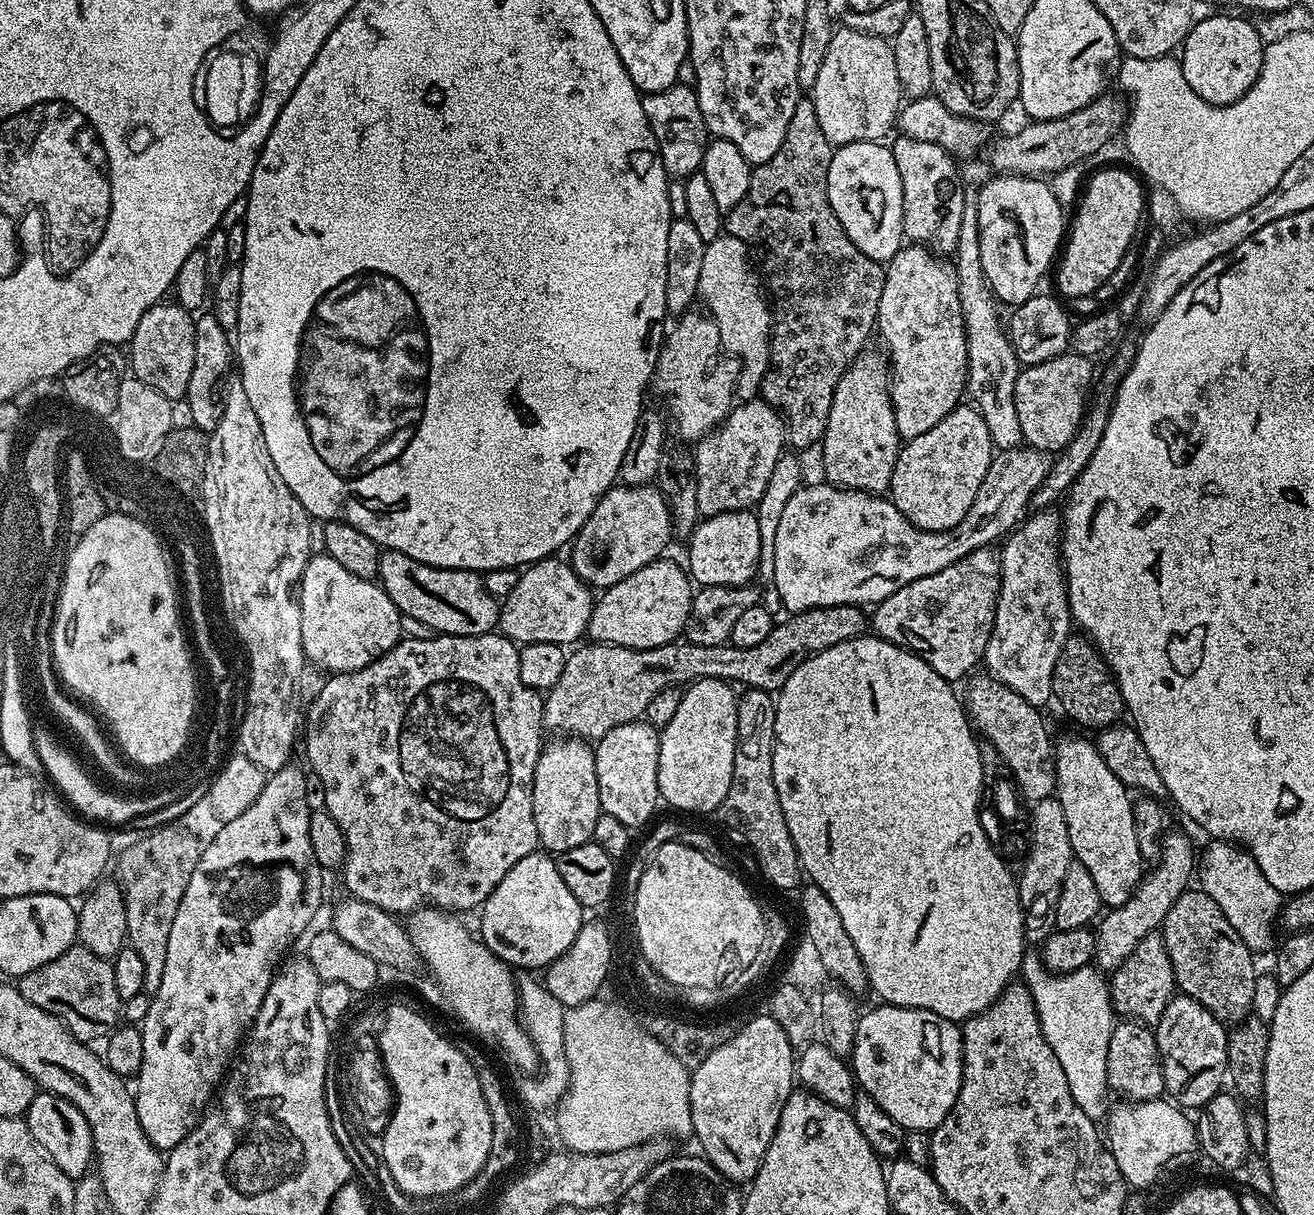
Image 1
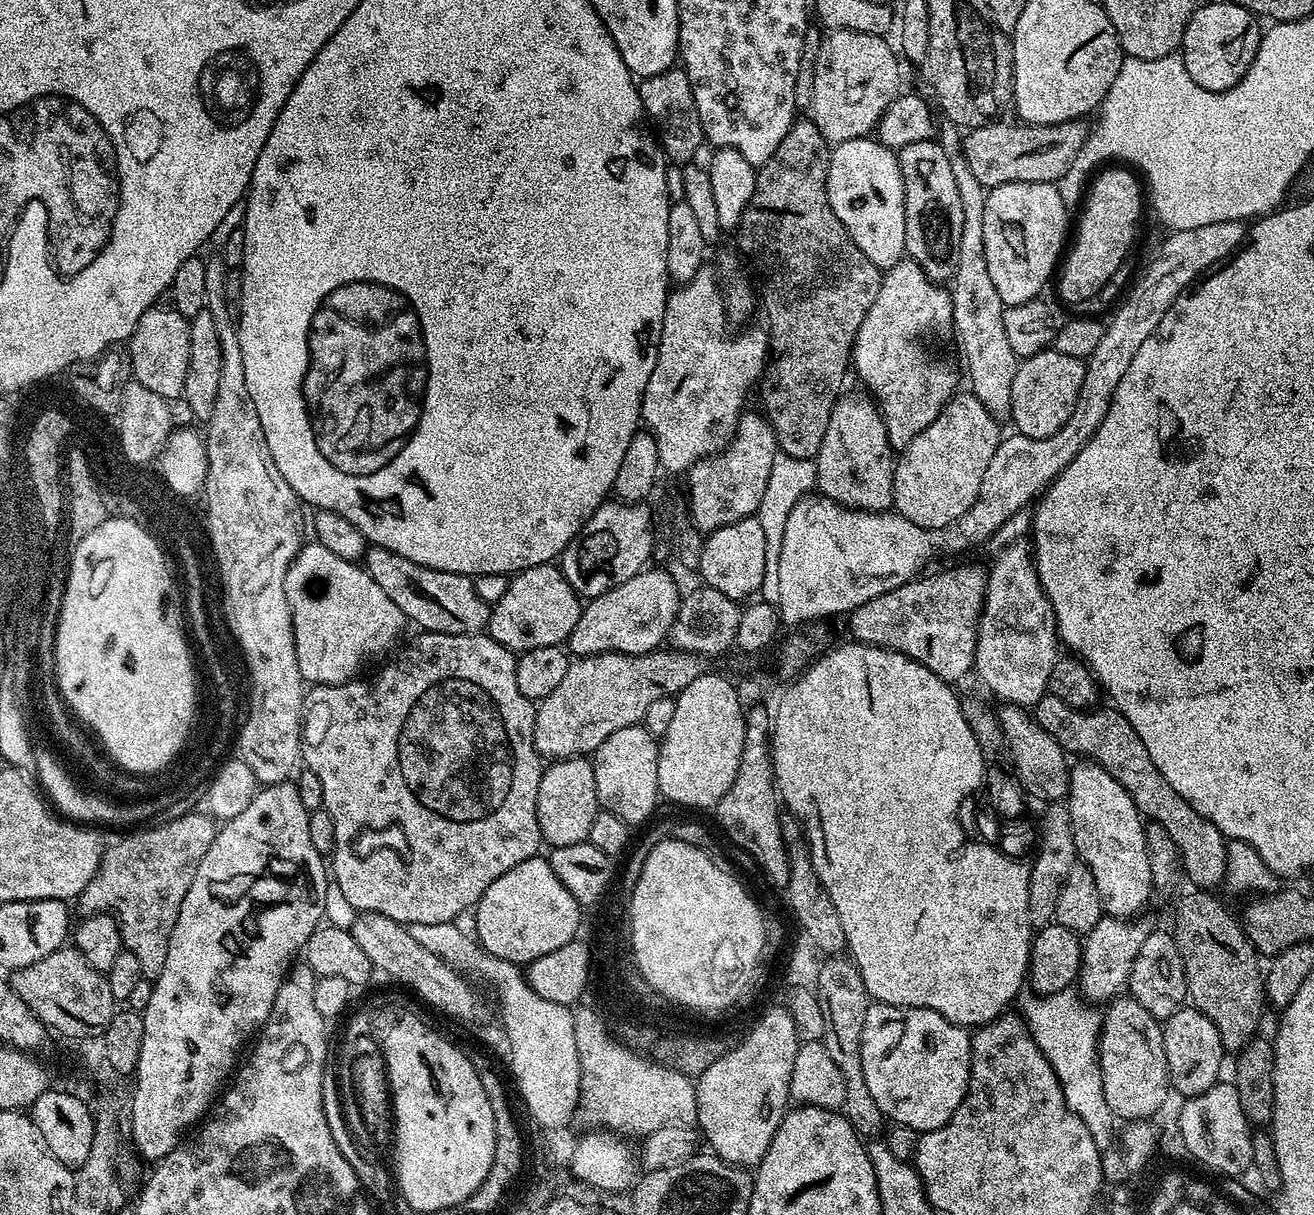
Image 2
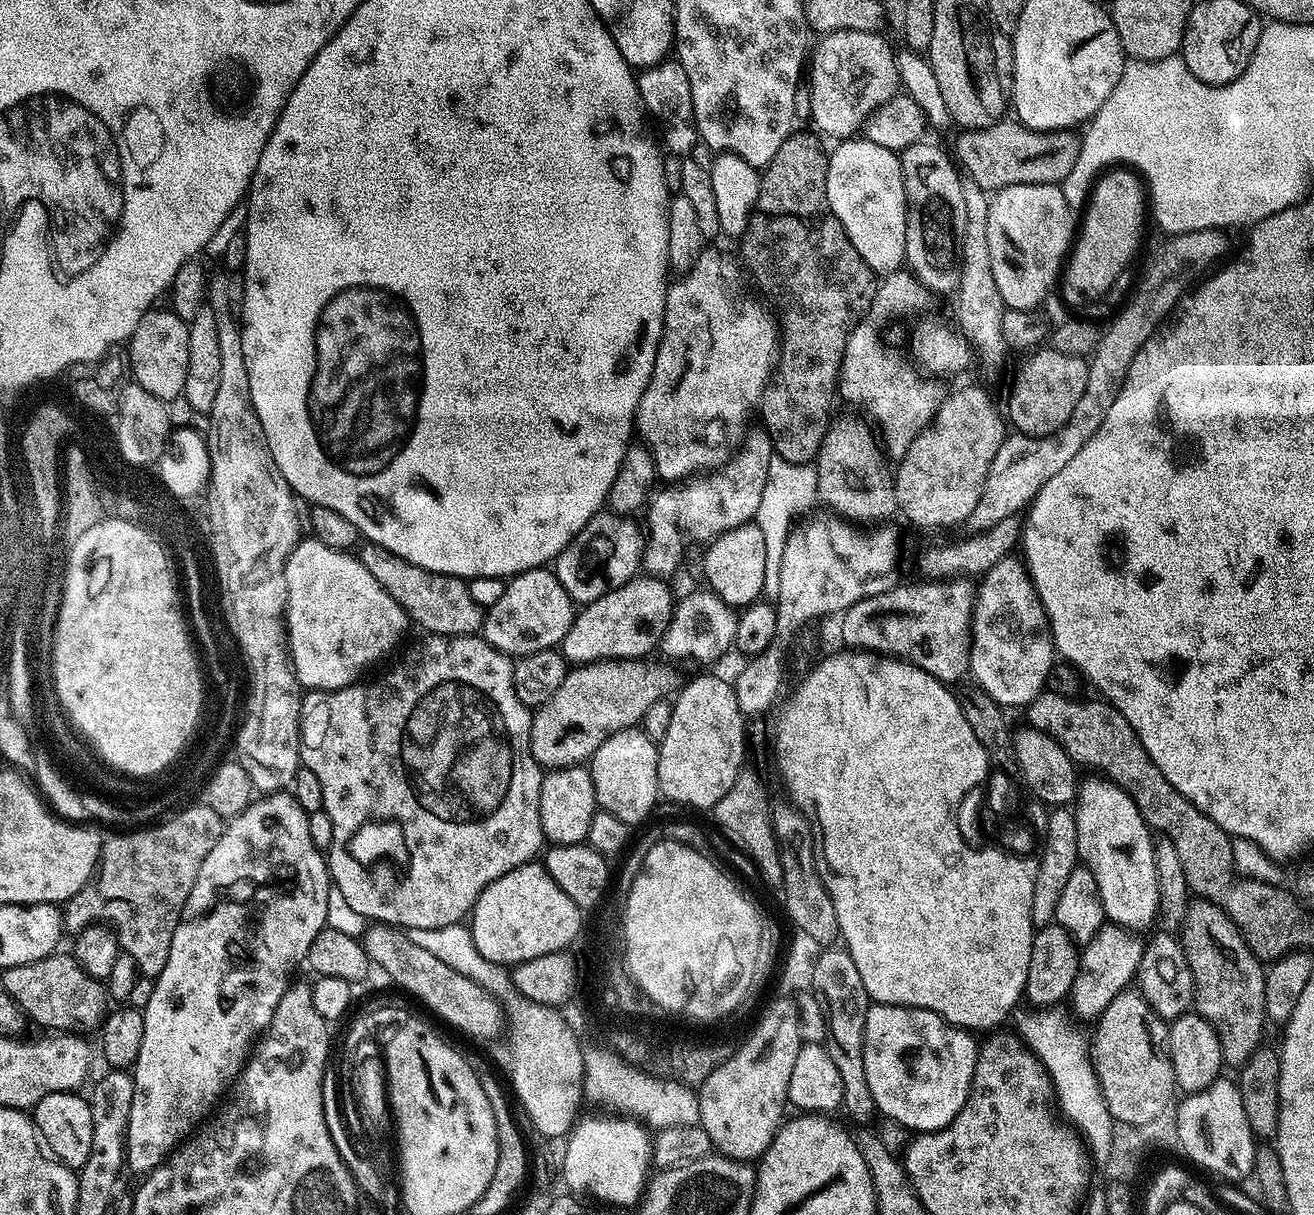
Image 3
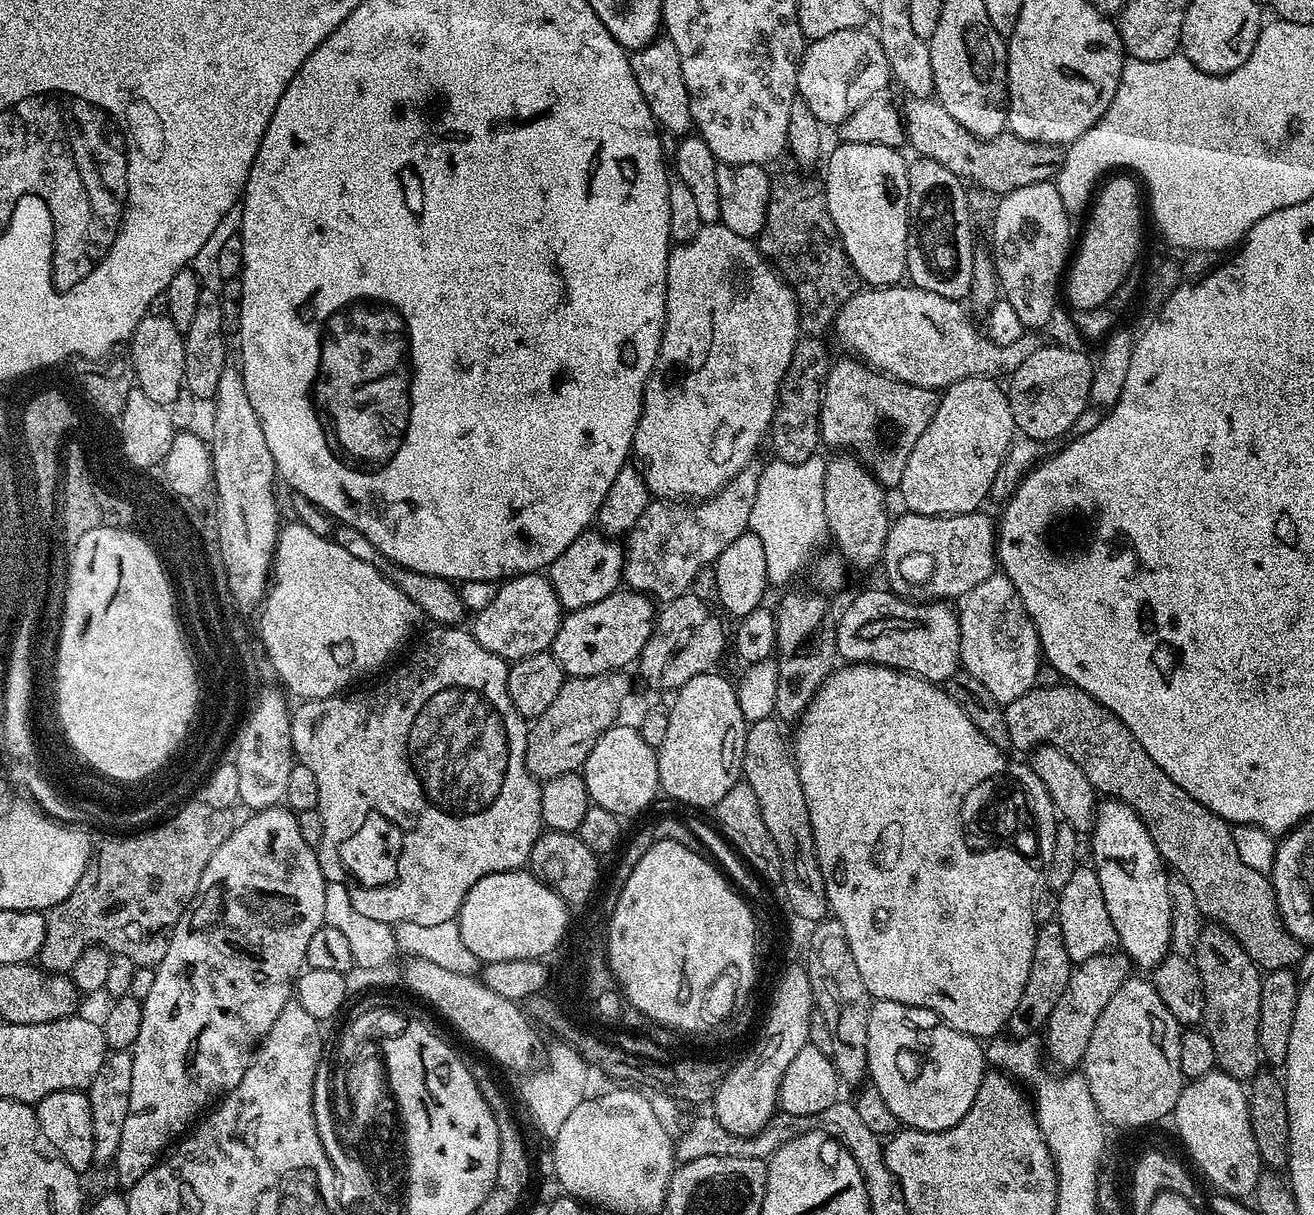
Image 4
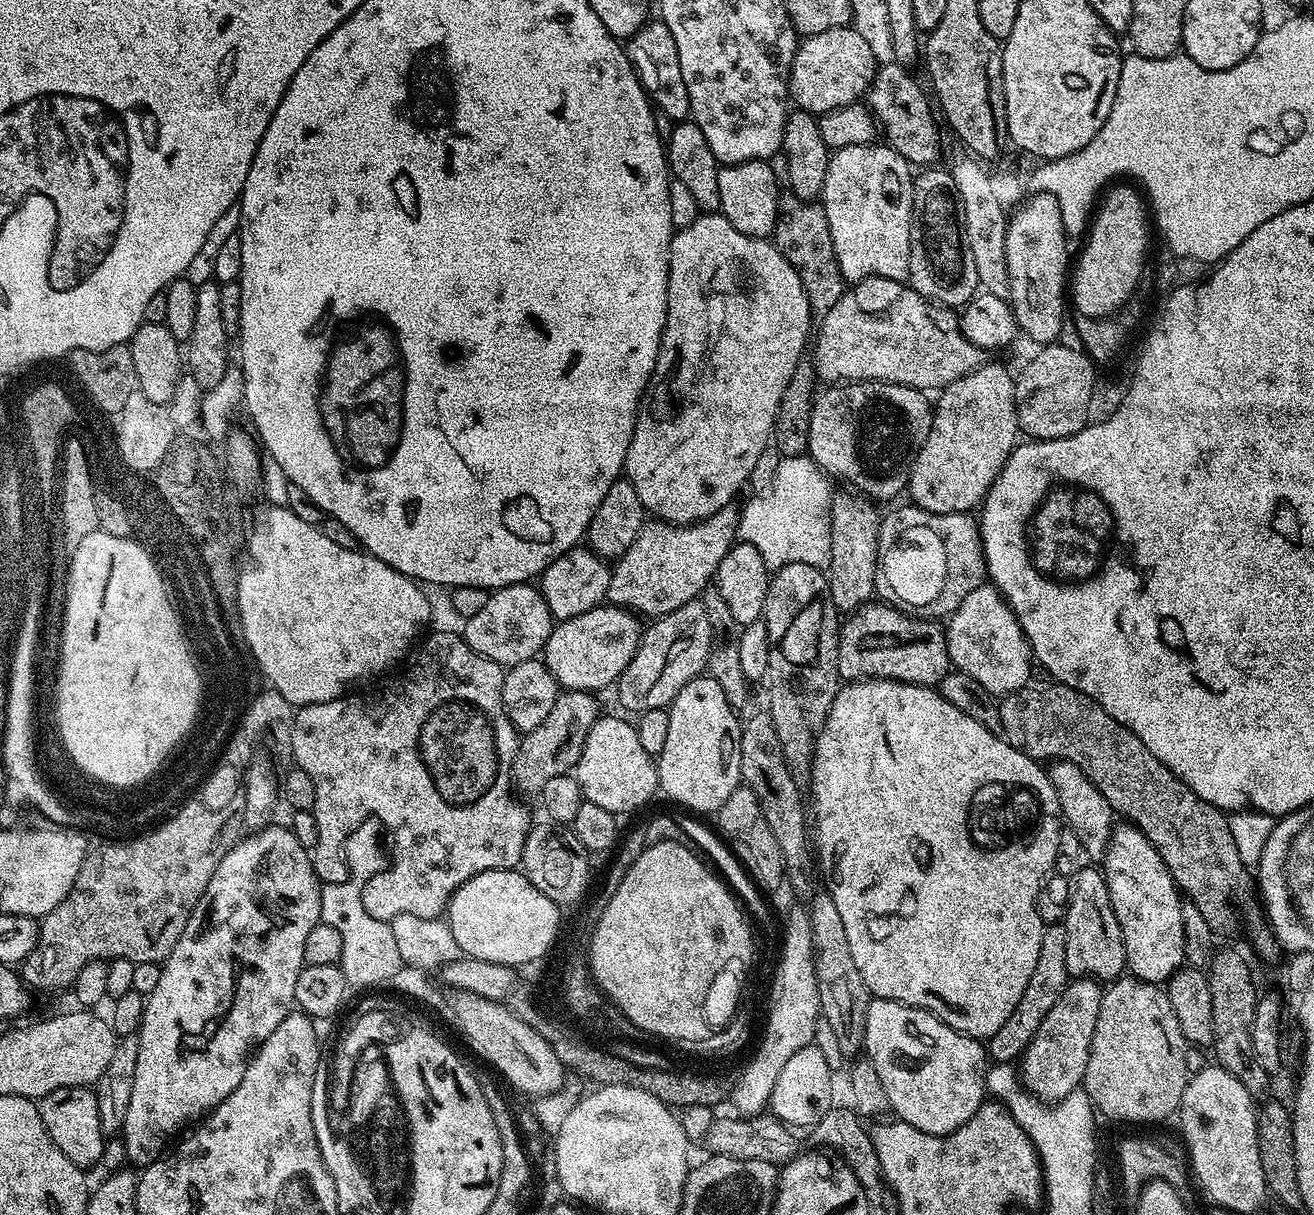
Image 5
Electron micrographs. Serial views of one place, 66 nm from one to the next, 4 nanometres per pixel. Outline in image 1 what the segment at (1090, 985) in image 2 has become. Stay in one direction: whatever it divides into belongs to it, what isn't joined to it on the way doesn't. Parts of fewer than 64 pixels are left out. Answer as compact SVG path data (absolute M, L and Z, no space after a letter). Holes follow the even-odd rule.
M1170 832L1163 837L1161 842L1161 856L1143 873L1140 885L1134 890L1130 899L1122 906L1111 909L1107 913L1109 916L1105 915L1095 925L1094 964L1099 971L1105 974L1115 972L1118 966L1122 966L1122 962L1126 962L1130 954L1134 954L1138 942L1142 942L1146 934L1157 931L1163 925L1166 914L1170 914L1170 906L1178 902L1181 894L1189 891L1191 884L1188 883L1191 880L1193 883L1194 869L1198 864L1197 853L1192 853L1192 844L1182 833Z

